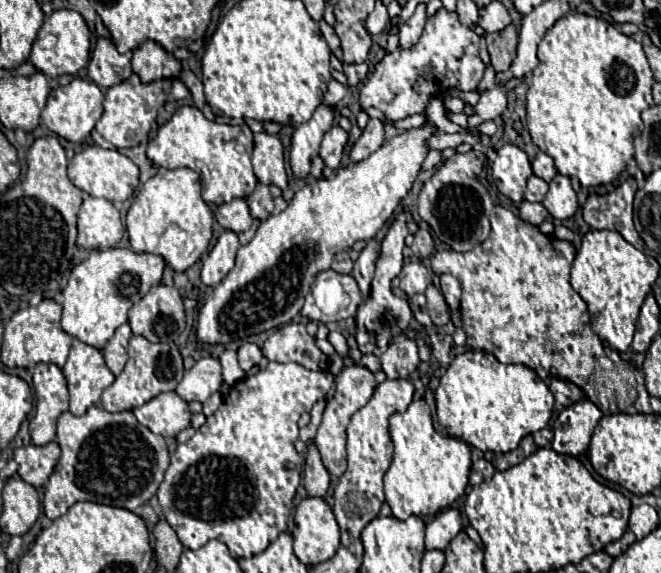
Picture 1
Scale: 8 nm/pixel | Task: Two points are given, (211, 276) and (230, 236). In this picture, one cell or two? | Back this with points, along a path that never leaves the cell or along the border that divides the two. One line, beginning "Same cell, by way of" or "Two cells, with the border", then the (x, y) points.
Same cell, by way of (214, 267), (224, 239)

